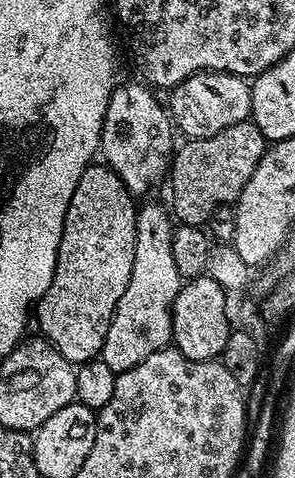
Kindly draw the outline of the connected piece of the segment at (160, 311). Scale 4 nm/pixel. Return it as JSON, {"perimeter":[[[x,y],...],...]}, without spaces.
{"perimeter":[[[141,205],[137,210],[135,227],[135,263],[131,263],[131,279],[123,299],[115,307],[115,315],[107,328],[99,360],[107,363],[115,374],[139,367],[147,355],[170,348],[173,340],[173,304],[179,295],[183,278],[175,267],[175,254],[171,249],[174,218],[170,210],[161,205]]]}

